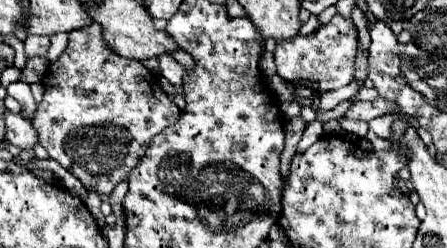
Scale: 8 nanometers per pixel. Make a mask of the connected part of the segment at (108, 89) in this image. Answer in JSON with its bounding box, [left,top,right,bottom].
[31,24,179,196]

